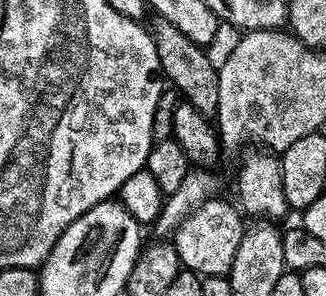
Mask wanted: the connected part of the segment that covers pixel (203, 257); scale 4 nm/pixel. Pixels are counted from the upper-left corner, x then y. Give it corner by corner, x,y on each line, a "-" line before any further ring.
213,196
196,207
178,225
172,235
174,247
183,267
193,270
199,276
229,275
244,231
243,215
240,213
239,207
233,201
230,201
231,203
221,202
219,198

